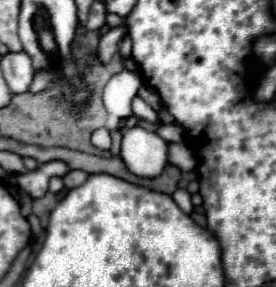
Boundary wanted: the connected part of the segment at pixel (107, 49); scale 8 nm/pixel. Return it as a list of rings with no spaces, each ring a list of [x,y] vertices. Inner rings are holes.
[[[122,23],[122,25],[110,29],[110,31],[100,39],[100,45],[98,45],[98,57],[100,57],[102,63],[108,63],[108,61],[110,61],[110,57],[118,51],[120,39],[122,39],[126,33],[128,33],[128,27],[126,27],[126,23]]]

